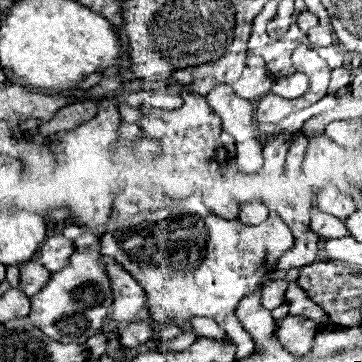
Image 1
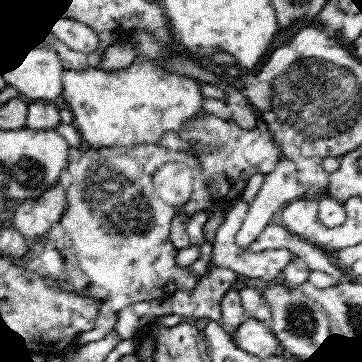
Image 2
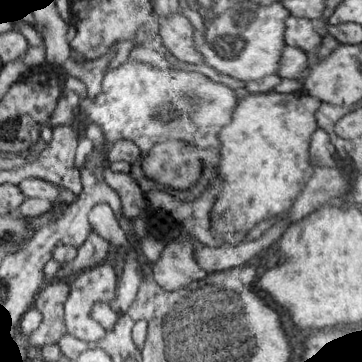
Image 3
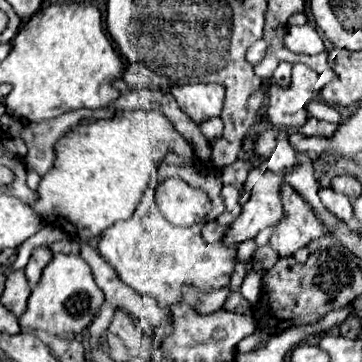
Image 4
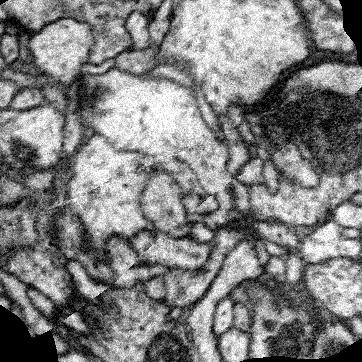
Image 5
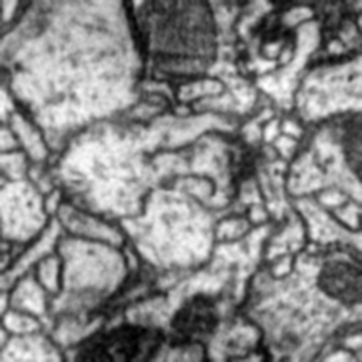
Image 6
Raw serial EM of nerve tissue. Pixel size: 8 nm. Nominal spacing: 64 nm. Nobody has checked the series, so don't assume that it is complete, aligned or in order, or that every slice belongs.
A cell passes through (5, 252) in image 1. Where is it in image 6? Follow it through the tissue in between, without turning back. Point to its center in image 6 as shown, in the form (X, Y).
(21, 215)

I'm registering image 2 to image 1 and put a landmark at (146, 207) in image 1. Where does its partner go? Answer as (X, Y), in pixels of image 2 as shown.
(129, 167)

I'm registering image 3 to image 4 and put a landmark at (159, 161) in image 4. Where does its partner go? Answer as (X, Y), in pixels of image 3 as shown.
(210, 199)

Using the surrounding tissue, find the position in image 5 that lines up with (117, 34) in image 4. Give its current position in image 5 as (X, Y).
(285, 88)

